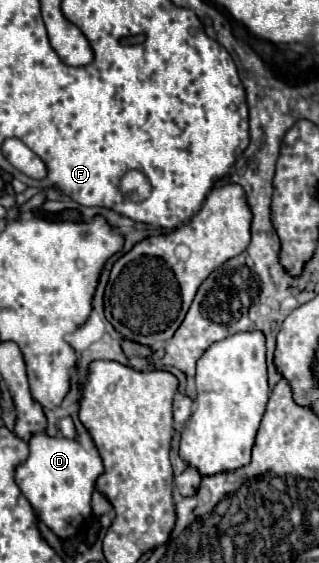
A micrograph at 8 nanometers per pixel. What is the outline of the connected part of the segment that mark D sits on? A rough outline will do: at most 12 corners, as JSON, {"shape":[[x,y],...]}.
{"shape":[[34,433],[16,483],[60,539],[93,516],[104,471],[76,439]]}

